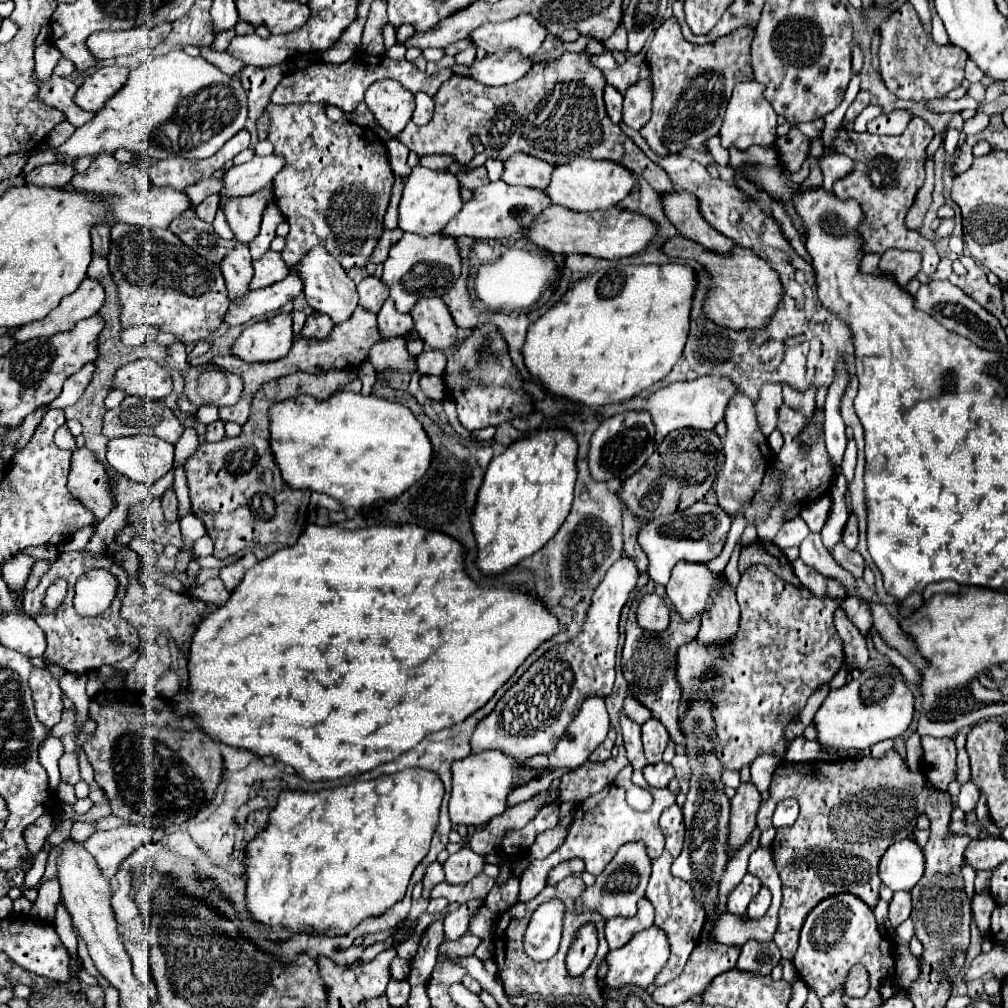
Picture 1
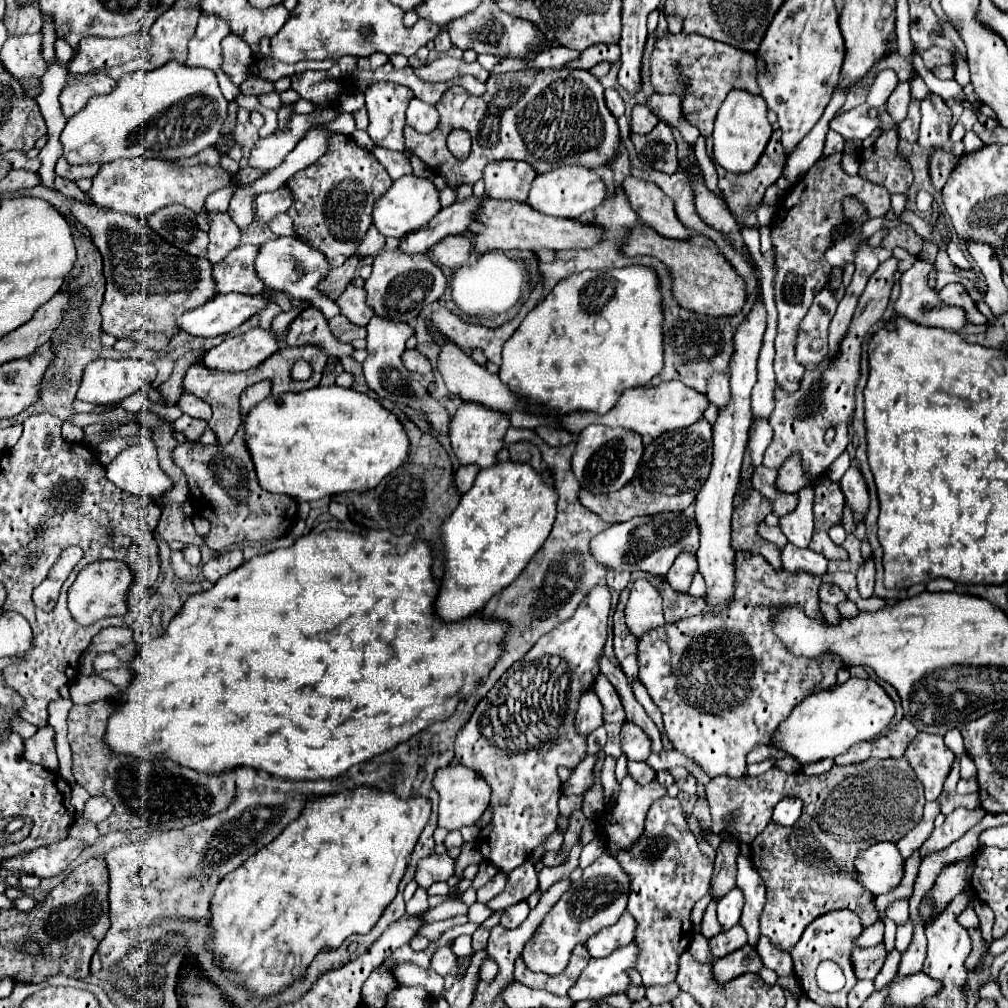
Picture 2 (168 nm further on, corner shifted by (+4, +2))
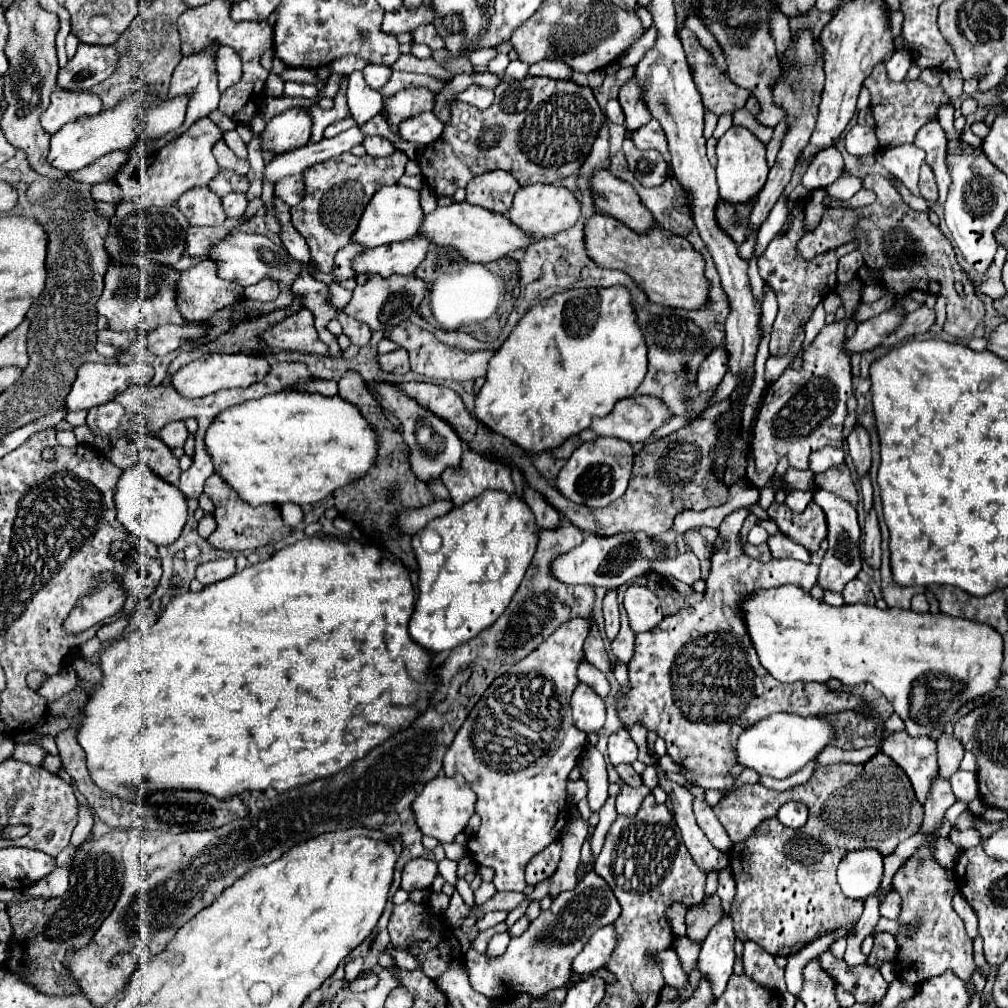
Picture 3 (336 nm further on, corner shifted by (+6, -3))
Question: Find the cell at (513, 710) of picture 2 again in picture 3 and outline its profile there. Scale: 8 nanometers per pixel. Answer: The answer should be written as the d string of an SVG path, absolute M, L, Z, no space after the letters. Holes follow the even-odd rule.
M589 620L565 622L555 634L551 634L551 638L543 642L543 646L535 648L527 658L511 666L507 674L495 678L469 712L453 744L443 756L445 776L461 774L477 794L475 812L481 816L481 826L471 836L467 850L477 864L495 870L493 884L497 890L523 892L527 886L525 866L535 854L543 852L551 842L561 838L561 832L569 820L565 784L587 742L587 734L577 730L573 724L569 700L571 690L575 690L579 684L575 670L583 658L583 642L589 628Z

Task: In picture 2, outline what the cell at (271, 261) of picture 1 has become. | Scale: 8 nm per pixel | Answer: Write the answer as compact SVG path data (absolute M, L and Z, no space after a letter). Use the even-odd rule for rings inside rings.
M241 245L225 257L221 265L213 267L213 279L217 281L217 293L245 293L257 295L265 289L263 281L255 273L255 257L259 247Z

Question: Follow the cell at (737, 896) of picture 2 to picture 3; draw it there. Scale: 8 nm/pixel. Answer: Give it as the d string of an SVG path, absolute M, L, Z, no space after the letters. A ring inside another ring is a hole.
M727 916L713 926L713 930L705 938L699 952L697 968L701 976L707 978L715 1000L721 998L721 994L725 992L727 980L733 974L733 962L735 962L733 940L735 940L733 924L731 924L731 918Z

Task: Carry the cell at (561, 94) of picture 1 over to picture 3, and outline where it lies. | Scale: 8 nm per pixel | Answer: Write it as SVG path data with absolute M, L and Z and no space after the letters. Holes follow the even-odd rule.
M527 76L517 82L499 84L495 90L495 102L487 110L479 110L467 102L453 102L451 106L451 120L445 124L441 138L425 148L421 158L423 162L423 178L427 186L437 196L453 196L455 190L465 188L475 176L491 172L491 170L505 170L509 172L519 186L529 184L553 184L555 180L563 180L565 176L577 174L579 166L583 164L585 156L591 150L593 138L603 124L603 112L593 96L591 88L577 86L569 80L553 80L553 78L533 78Z

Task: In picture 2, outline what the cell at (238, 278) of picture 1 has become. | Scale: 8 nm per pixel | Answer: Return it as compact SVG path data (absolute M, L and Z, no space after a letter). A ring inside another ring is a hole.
M227 213L223 215L209 215L211 229L209 229L209 249L207 249L207 259L211 263L221 263L227 253L231 253L235 247L239 247L241 231L237 225L231 221Z

